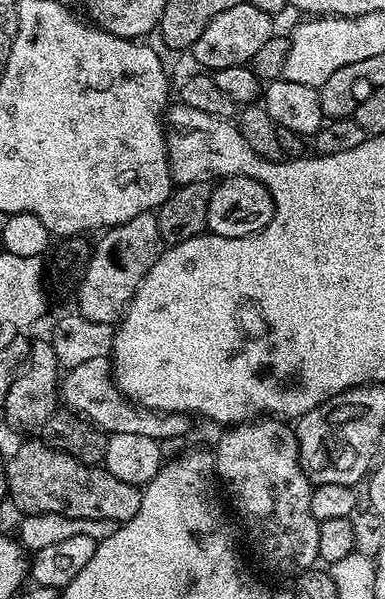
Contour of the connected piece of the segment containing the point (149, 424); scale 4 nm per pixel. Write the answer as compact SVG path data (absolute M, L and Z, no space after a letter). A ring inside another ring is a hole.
M107 357L93 358L76 368L67 370L60 379L60 399L65 410L78 417L85 417L99 431L110 435L118 433L143 434L159 441L178 439L189 429L191 420L173 413L147 413L131 403L114 381L111 360Z

